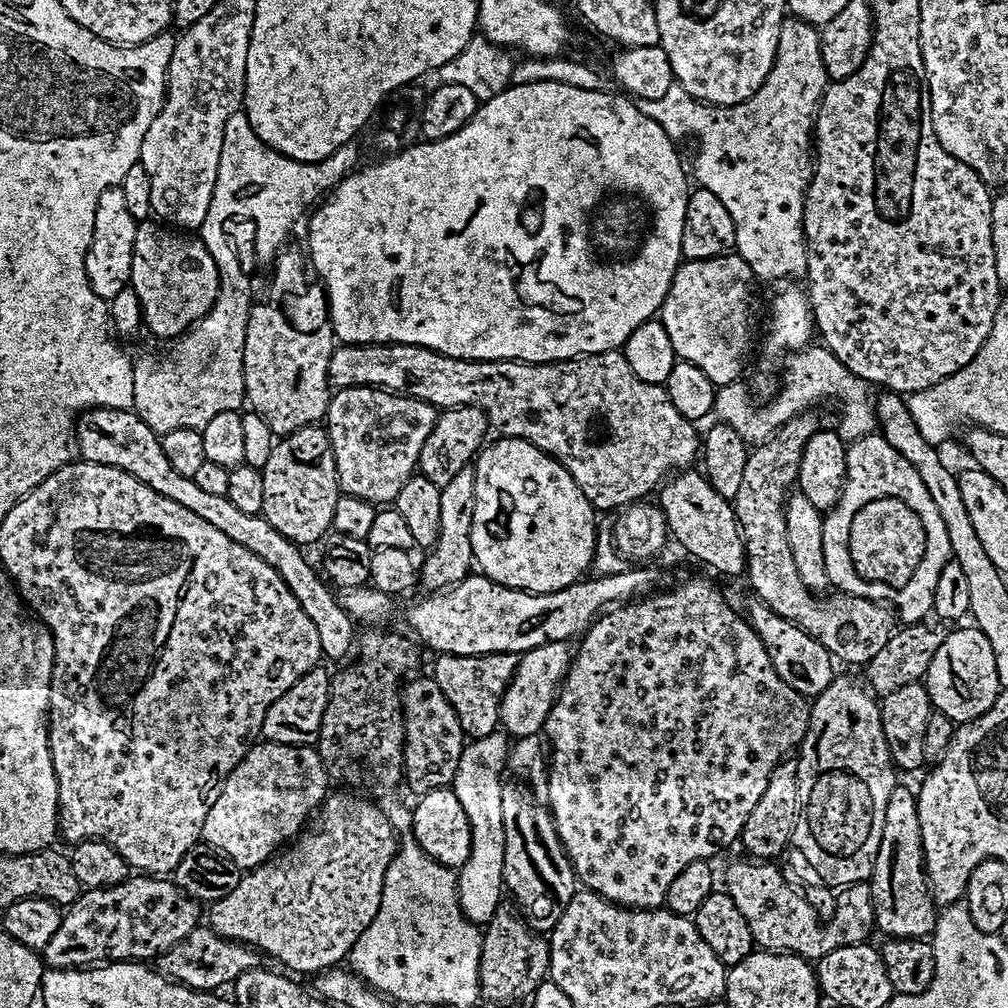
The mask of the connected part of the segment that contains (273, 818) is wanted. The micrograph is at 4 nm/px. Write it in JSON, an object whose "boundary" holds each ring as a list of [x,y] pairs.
{"boundary":[[[271,742],[257,743],[249,748],[248,755],[241,760],[236,771],[221,788],[218,802],[214,802],[204,823],[203,843],[241,870],[258,867],[276,852],[274,850],[279,844],[287,845],[301,831],[299,828],[303,826],[304,819],[312,811],[313,815],[323,805],[330,792],[327,771],[329,772],[329,769],[315,747]]]}

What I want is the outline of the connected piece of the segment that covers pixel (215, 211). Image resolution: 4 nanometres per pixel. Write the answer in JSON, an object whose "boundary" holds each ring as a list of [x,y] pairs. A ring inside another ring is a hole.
{"boundary":[[[233,118],[224,127],[225,137],[236,136],[236,144],[225,142],[220,155],[220,165],[216,175],[216,185],[212,191],[212,201],[208,213],[198,229],[198,238],[203,242],[215,262],[218,270],[220,290],[212,309],[196,321],[184,334],[161,337],[150,340],[146,347],[133,355],[132,373],[134,374],[133,411],[157,435],[169,433],[170,430],[182,428],[203,429],[215,414],[237,411],[243,407],[245,392],[243,384],[244,339],[248,333],[248,320],[254,318],[255,308],[263,306],[269,299],[270,280],[267,273],[281,251],[280,243],[288,236],[288,231],[296,224],[296,216],[305,215],[307,204],[315,205],[322,194],[335,185],[338,175],[324,162],[301,164],[283,156],[275,148],[268,147],[260,140],[256,129],[250,126],[248,119]],[[230,236],[241,236],[240,262],[232,250]],[[246,271],[258,271],[252,276],[252,285]]]}

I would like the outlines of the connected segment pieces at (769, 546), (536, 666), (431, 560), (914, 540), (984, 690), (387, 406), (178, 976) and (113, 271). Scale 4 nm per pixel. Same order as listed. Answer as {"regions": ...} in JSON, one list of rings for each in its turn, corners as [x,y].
{"regions":[[[[811,411],[801,412],[786,422],[765,444],[755,445],[748,453],[746,470],[742,470],[742,486],[734,501],[736,523],[744,537],[746,577],[752,583],[755,599],[772,612],[808,632],[837,661],[867,664],[886,645],[896,630],[895,615],[884,604],[851,596],[848,593],[819,596],[813,594],[798,578],[794,554],[786,538],[785,503],[790,489],[797,483],[799,464],[811,436],[822,428],[822,422]]],[[[558,641],[538,646],[519,657],[520,665],[517,666],[516,673],[510,676],[499,697],[499,727],[509,737],[534,736],[543,729],[548,712],[552,708],[552,701],[555,700],[564,677],[568,675],[570,667],[570,648],[568,652],[568,647],[567,643]]],[[[471,467],[458,470],[450,482],[446,482],[440,490],[440,534],[435,544],[427,549],[428,556],[418,568],[418,580],[428,590],[448,590],[460,583],[473,571],[472,558],[472,511],[474,510],[474,478],[475,471]]],[[[878,496],[856,516],[848,536],[848,560],[856,578],[874,594],[882,594],[882,602],[892,594],[900,594],[916,580],[926,556],[930,554],[930,526],[922,514],[904,504],[902,496]]],[[[975,626],[960,628],[957,632],[949,631],[945,635],[942,646],[938,647],[938,652],[930,662],[926,680],[933,709],[946,714],[957,725],[967,724],[969,720],[977,720],[986,714],[1002,691],[994,650],[986,634],[982,634]]],[[[353,386],[351,388],[339,389],[328,401],[328,415],[326,417],[326,431],[328,438],[332,442],[332,456],[336,460],[336,478],[340,481],[341,493],[354,496],[360,500],[367,500],[373,506],[388,506],[395,501],[398,490],[408,481],[409,476],[417,471],[420,463],[420,451],[430,434],[430,430],[436,424],[438,412],[433,405],[425,400],[417,400],[411,394],[397,394],[392,390],[385,390],[380,386]]],[[[197,926],[176,945],[160,954],[156,963],[156,970],[161,976],[189,990],[208,994],[213,990],[220,990],[216,988],[222,987],[223,984],[231,985],[237,977],[247,971],[261,967],[262,956],[255,948],[241,944],[239,940],[228,940],[212,932],[208,926]]],[[[118,186],[102,190],[98,198],[98,206],[94,210],[94,234],[84,259],[88,283],[92,285],[94,294],[101,301],[111,301],[113,296],[120,295],[132,278],[132,263],[138,235],[138,222],[130,214],[126,206],[124,191]]]]}

